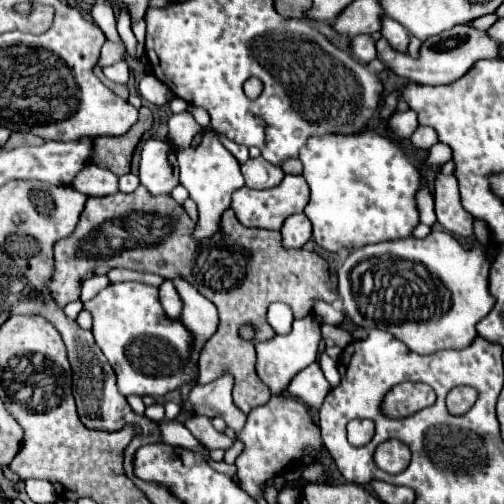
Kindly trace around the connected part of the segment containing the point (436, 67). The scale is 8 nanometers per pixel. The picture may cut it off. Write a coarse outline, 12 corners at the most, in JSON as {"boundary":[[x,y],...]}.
{"boundary":[[454,26],[426,38],[420,56],[376,42],[396,76],[436,86],[458,80],[500,44],[486,32]]}

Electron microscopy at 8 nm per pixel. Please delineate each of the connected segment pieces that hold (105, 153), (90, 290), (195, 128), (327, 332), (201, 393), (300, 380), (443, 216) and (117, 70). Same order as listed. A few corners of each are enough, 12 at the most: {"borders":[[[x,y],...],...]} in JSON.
{"borders":[[[140,108],[138,122],[122,136],[92,140],[92,164],[122,176],[152,112]],[[106,276],[84,280],[80,300],[94,298],[108,284]],[[190,112],[172,114],[168,142],[176,152],[190,146],[202,128]],[[322,324],[322,336],[332,338],[338,348],[352,342],[350,332],[340,326]],[[224,374],[194,386],[184,407],[187,414],[222,414],[240,430],[246,416],[232,402],[234,378]],[[314,362],[298,372],[286,390],[318,410],[330,390]],[[436,174],[438,222],[456,236],[472,234],[454,176]],[[124,60],[106,66],[106,78],[126,84],[130,70]]]}

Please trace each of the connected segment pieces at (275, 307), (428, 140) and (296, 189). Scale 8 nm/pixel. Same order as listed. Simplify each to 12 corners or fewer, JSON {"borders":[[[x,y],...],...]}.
{"borders":[[[282,302],[270,304],[268,324],[276,334],[288,334],[294,320]],[[418,126],[410,137],[416,149],[428,150],[438,142],[433,128]],[[302,176],[280,186],[232,196],[236,218],[248,228],[280,230],[304,210],[310,190]]]}

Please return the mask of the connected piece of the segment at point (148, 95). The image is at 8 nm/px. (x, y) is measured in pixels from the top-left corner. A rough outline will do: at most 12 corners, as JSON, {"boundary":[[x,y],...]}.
{"boundary":[[152,74],[140,80],[138,90],[154,106],[168,104],[168,90]]}

